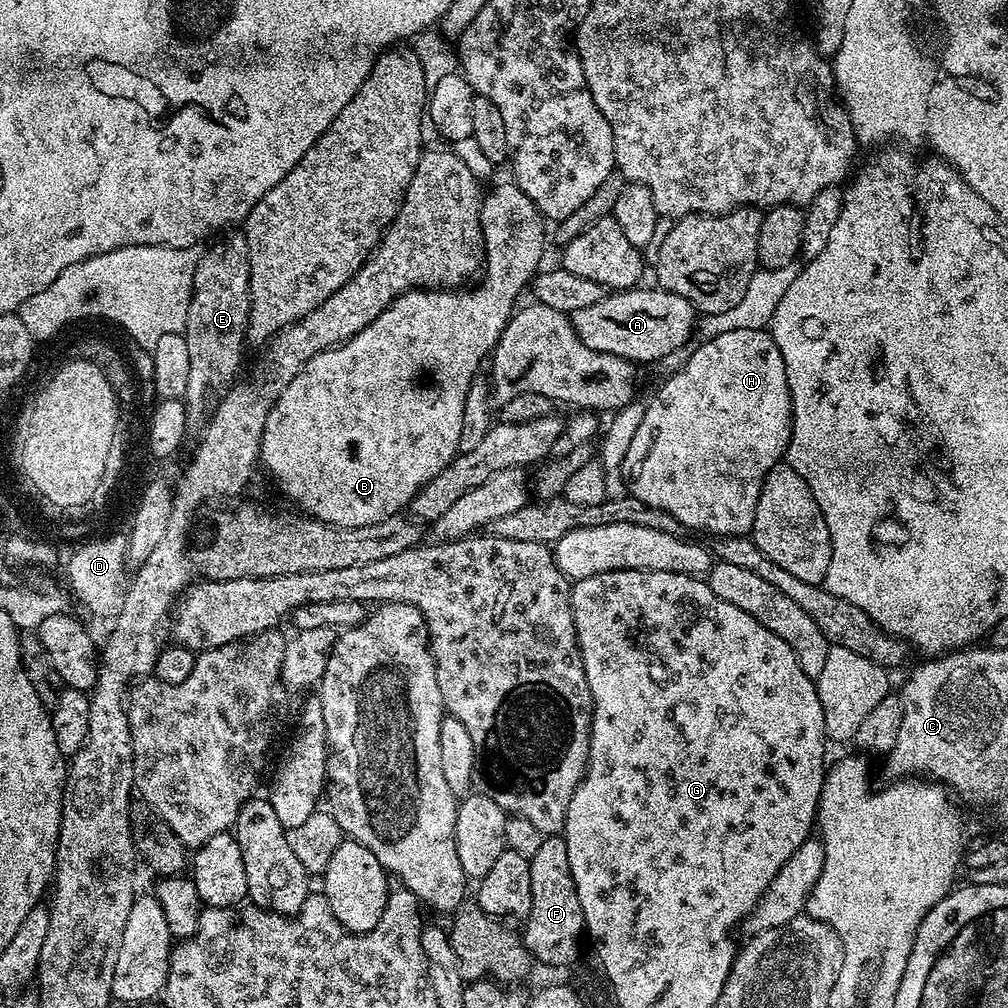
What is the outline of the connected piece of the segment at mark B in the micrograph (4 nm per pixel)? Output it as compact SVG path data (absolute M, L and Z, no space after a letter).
M515 182L507 183L508 184L498 185L489 196L487 193L487 195L483 197L480 205L480 232L482 233L482 239L484 241L485 254L482 265L482 277L484 276L484 281L482 281L477 288L472 288L473 286L465 287L463 290L429 290L427 288L417 288L415 290L404 292L393 304L389 304L382 314L378 314L378 318L374 318L368 326L363 328L357 336L352 336L344 344L334 348L328 348L322 354L310 358L310 362L306 362L306 366L302 366L302 370L294 378L294 382L290 382L290 386L286 386L286 390L280 392L279 398L274 402L274 406L266 418L266 426L262 430L259 463L262 465L262 468L264 464L265 470L272 475L273 482L276 483L298 507L300 507L297 509L299 509L301 513L307 514L309 517L318 520L323 520L325 524L333 524L339 528L353 528L354 526L370 526L371 524L377 524L378 522L382 522L382 518L390 518L391 516L397 515L401 510L407 509L409 505L411 505L413 498L418 494L418 490L422 490L422 486L426 486L426 482L430 482L430 478L434 478L434 474L438 474L459 453L459 434L462 431L463 406L465 405L467 390L469 390L472 380L475 379L481 371L479 370L480 359L482 359L484 355L485 359L485 357L493 351L494 347L496 347L496 343L498 343L501 334L503 334L503 330L507 325L508 320L511 319L514 309L517 307L518 301L516 302L516 295L518 295L523 288L525 291L525 289L529 287L532 277L537 275L538 269L541 267L541 265L539 266L540 259L544 256L545 217L540 215L540 212L534 206L532 199L526 195Z

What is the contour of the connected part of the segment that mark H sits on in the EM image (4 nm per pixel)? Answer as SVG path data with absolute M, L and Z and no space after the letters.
M735 328L735 329L734 329L734 330L726 330L726 334L718 334L718 335L717 335L717 336L715 336L715 337L714 337L714 338L710 338L710 339L709 339L709 340L705 340L705 341L703 341L703 342L700 342L700 343L697 343L697 345L698 345L698 346L697 346L697 348L696 348L696 349L695 349L695 348L694 348L694 347L693 347L693 348L692 348L692 349L691 349L691 351L689 351L689 353L688 353L688 361L687 361L687 362L685 362L685 363L684 363L684 365L682 365L682 366L681 366L681 367L679 367L679 368L677 368L677 369L675 369L675 371L673 371L673 372L672 372L672 373L671 373L671 375L669 375L669 376L672 376L672 377L670 377L670 378L669 378L669 380L668 380L668 381L666 381L666 382L665 382L665 384L664 384L664 385L662 385L662 386L661 386L661 388L660 388L660 389L658 389L658 390L657 390L657 392L656 392L656 393L654 393L654 394L653 394L653 396L652 396L652 401L650 401L650 402L649 402L649 401L647 401L647 403L645 403L645 404L644 404L644 413L643 413L643 414L642 414L642 423L641 423L641 424L640 424L640 425L639 425L639 426L638 426L638 431L637 431L637 432L635 432L635 434L634 434L634 438L633 438L633 439L632 439L632 440L631 440L631 442L630 442L630 450L626 450L626 458L625 458L625 459L624 459L624 478L625 478L625 481L626 481L626 483L627 483L627 486L628 486L628 491L629 491L629 493L630 493L630 495L632 495L632 496L633 496L633 497L634 497L634 498L642 498L642 502L646 502L646 506L658 506L658 510L666 510L666 514L674 514L674 518L678 518L678 522L682 522L682 523L683 523L683 524L684 524L684 527L685 527L685 529L688 529L688 530L691 530L691 531L692 531L692 528L693 528L693 530L694 530L694 531L696 531L696 532L709 532L709 534L710 534L710 535L709 535L709 537L712 537L712 538L715 538L715 537L717 537L717 536L746 536L746 535L749 535L749 533L751 533L751 530L752 530L752 527L753 527L753 526L754 526L754 510L755 510L755 509L756 509L756 507L757 507L757 506L758 506L758 494L762 494L762 482L763 482L763 481L764 481L764 479L765 479L765 478L766 478L766 474L770 474L770 470L771 470L771 469L772 469L772 467L774 467L774 466L775 466L775 464L778 464L778 463L781 463L781 461L783 461L783 460L784 460L784 459L785 459L785 456L786 456L786 453L787 453L787 451L788 451L788 439L790 439L790 437L791 437L791 436L792 436L792 399L791 399L791 398L790 398L790 386L789 386L789 385L788 385L788 383L787 383L787 382L786 382L786 362L782 362L782 350L778 350L778 346L777 346L777 345L776 345L776 343L775 343L775 342L774 342L774 338L773 338L773 337L772 337L772 334L771 334L771 331L768 331L768 330L765 330L765 329L762 329L762 328L759 328L759 329L758 329L758 330L738 330L738 329L737 329L737 328Z

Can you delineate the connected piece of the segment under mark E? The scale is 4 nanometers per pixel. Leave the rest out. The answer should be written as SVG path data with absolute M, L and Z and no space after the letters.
M232 230L213 240L216 241L196 261L190 310L186 310L183 331L190 354L190 375L183 401L192 422L205 419L208 388L223 389L237 379L236 371L244 360L244 344L248 334L250 266L246 238L243 231Z

